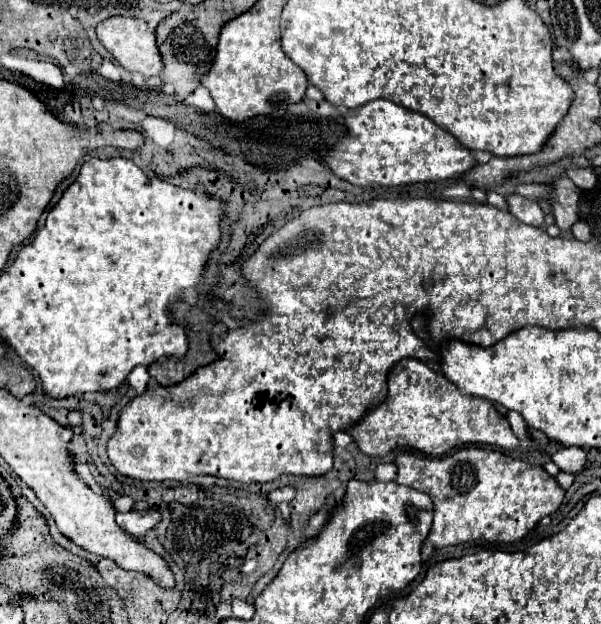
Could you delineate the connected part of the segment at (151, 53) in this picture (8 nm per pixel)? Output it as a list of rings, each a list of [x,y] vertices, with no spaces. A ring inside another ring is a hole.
[[[114,16],[96,26],[100,44],[118,60],[118,64],[128,72],[140,72],[142,76],[158,76],[162,72],[162,56],[156,46],[156,34],[148,30],[144,20]]]

